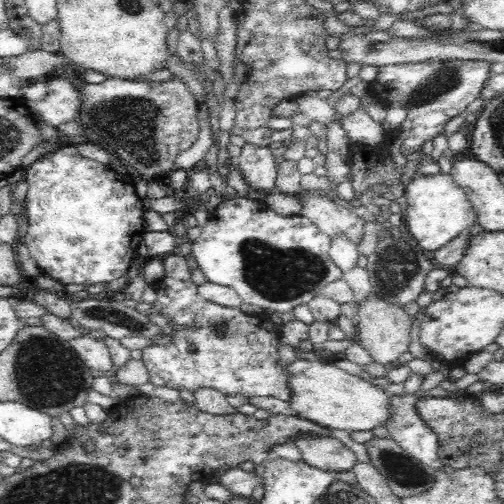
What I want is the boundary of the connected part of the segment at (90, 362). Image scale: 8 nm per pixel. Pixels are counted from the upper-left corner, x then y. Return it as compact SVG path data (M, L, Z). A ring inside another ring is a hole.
M87 334L80 338L72 338L68 343L92 372L102 371L107 374L114 369L108 346L102 339L89 337Z

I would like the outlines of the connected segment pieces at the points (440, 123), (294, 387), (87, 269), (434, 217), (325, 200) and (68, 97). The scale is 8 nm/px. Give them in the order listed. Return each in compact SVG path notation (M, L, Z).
M426 60L380 66L368 90L377 104L386 108L386 102L400 102L408 110L400 132L404 138L402 152L408 154L420 150L427 140L444 135L447 122L466 112L467 106L481 96L480 91L492 74L490 65L488 61Z
M296 360L288 370L286 387L290 386L289 410L293 414L311 420L324 427L338 428L348 433L354 430L374 430L386 426L390 418L390 397L387 392L342 370L333 362Z
M64 146L40 157L28 168L23 180L30 184L26 200L26 212L30 226L25 235L25 243L39 270L62 283L100 284L126 276L137 256L138 246L143 242L144 207L138 197L135 182L129 175L118 174L108 165L99 164L80 156L77 146Z
M448 174L419 175L405 188L407 205L403 207L404 223L422 251L442 249L477 222L473 204L464 190Z
M304 191L297 197L302 206L300 215L309 218L316 226L318 226L320 231L324 232L325 235L328 235L329 238L334 240L336 235L340 236L340 233L342 233L357 246L360 244L365 221L362 217L350 211L349 207L345 208L342 202L335 201L321 192Z
M53 73L47 76L48 92L42 101L29 103L30 110L37 120L58 128L61 125L77 121L80 115L80 91L68 79L56 77Z

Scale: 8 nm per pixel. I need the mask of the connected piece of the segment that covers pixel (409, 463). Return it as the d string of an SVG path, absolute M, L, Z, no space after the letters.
M375 437L364 443L370 463L387 480L391 491L400 499L416 496L432 488L436 470L410 456L393 439Z

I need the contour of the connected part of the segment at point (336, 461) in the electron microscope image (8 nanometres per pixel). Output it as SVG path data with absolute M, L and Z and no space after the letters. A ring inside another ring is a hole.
M322 436L322 438L304 438L296 442L306 464L323 471L350 471L356 464L356 455L340 440Z

